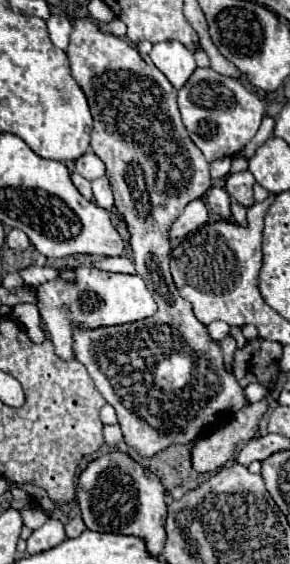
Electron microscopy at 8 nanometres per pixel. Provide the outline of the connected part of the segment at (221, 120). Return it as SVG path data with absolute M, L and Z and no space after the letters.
M212 68L194 70L188 82L178 90L178 106L192 142L208 162L232 156L244 148L254 138L262 122L262 114L266 114L264 102L250 88L236 78L214 72Z

